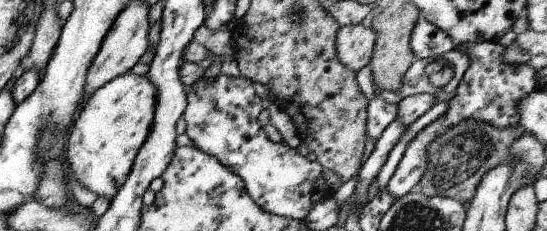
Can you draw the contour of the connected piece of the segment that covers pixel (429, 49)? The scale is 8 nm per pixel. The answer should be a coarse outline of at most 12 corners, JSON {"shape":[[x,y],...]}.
{"shape":[[421,16],[410,39],[413,55],[436,58],[453,41]]}

